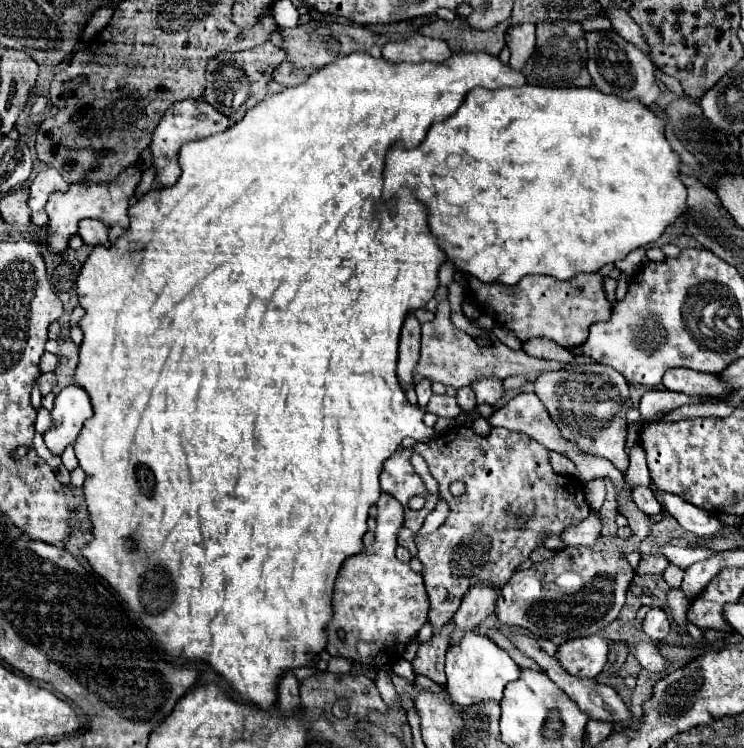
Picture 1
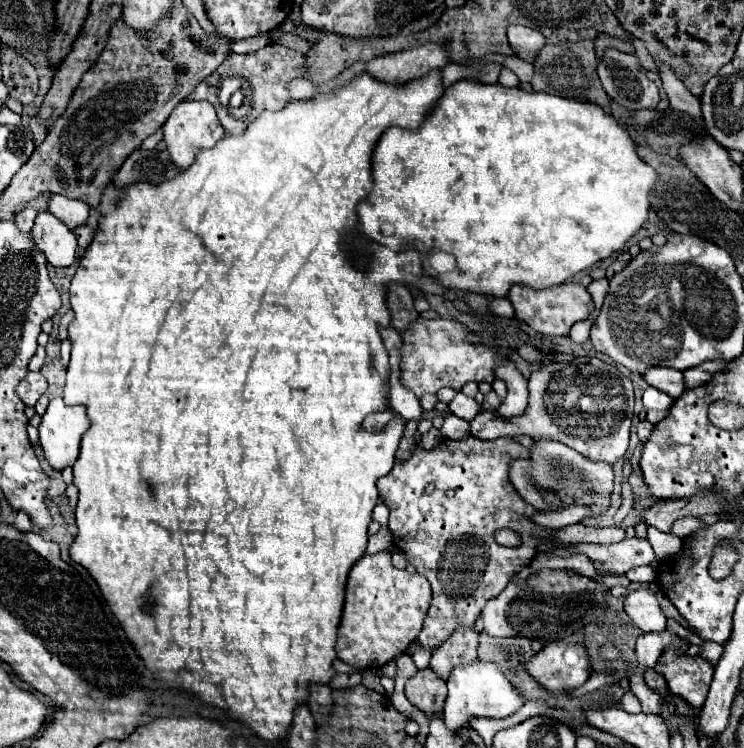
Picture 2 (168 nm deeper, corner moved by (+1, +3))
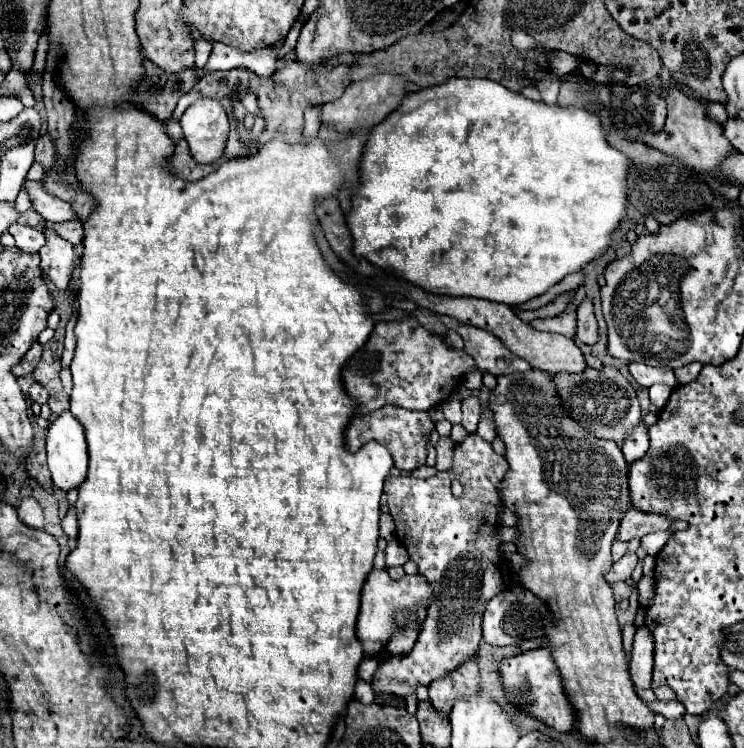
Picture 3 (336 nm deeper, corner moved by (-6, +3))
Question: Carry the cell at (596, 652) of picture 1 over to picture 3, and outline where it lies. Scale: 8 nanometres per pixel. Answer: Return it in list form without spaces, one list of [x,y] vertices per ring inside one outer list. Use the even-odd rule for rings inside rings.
[[[536,648],[536,650],[520,652],[512,658],[502,660],[500,674],[502,674],[502,682],[504,682],[504,690],[506,690],[508,698],[516,706],[520,706],[520,710],[536,716],[538,720],[546,722],[548,726],[552,726],[558,732],[568,732],[574,728],[576,710],[572,708],[572,704],[566,696],[564,682],[558,672],[558,666],[552,658],[550,648]]]

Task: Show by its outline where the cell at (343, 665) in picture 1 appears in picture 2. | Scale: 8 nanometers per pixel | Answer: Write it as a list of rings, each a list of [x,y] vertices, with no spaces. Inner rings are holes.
[[[337,674],[329,686],[333,690],[345,690],[345,688],[355,688],[359,684],[361,684],[361,674]]]

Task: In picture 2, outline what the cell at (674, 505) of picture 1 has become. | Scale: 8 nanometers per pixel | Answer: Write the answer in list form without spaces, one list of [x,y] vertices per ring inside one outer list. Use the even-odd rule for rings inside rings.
[[[687,516],[687,518],[679,518],[673,526],[671,526],[671,534],[673,536],[679,536],[679,538],[685,538],[685,536],[691,536],[693,532],[705,528],[705,524],[699,520],[699,518],[693,518],[693,516]]]

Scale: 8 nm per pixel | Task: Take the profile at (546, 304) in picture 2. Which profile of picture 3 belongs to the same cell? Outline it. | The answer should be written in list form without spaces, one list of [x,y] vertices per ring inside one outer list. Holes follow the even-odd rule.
[[[584,298],[578,306],[578,340],[584,344],[594,344],[598,340],[598,324],[590,298]]]

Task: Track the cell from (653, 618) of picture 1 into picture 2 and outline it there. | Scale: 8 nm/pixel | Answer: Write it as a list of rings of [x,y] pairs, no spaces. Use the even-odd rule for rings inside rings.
[[[641,586],[633,590],[625,598],[625,612],[643,632],[663,632],[665,630],[665,614],[657,602],[657,594],[649,586]]]

